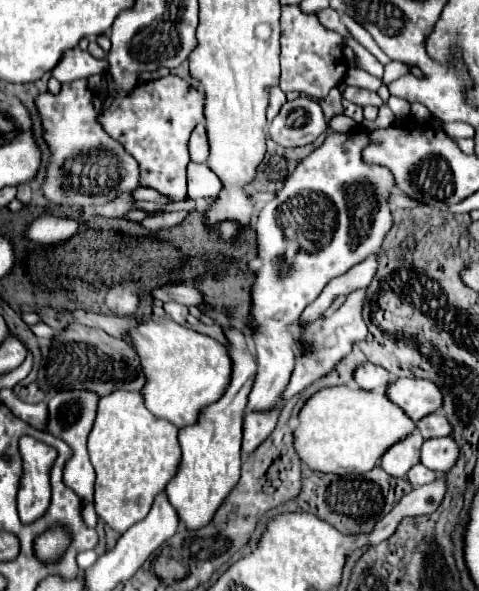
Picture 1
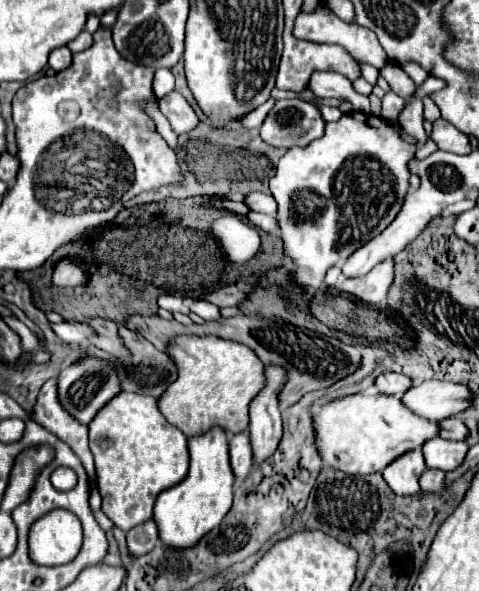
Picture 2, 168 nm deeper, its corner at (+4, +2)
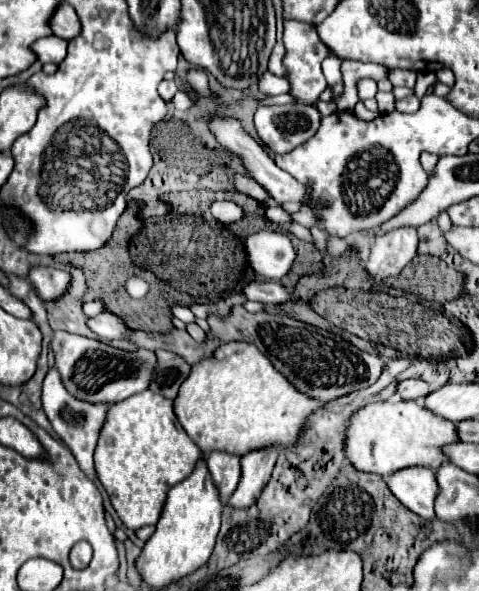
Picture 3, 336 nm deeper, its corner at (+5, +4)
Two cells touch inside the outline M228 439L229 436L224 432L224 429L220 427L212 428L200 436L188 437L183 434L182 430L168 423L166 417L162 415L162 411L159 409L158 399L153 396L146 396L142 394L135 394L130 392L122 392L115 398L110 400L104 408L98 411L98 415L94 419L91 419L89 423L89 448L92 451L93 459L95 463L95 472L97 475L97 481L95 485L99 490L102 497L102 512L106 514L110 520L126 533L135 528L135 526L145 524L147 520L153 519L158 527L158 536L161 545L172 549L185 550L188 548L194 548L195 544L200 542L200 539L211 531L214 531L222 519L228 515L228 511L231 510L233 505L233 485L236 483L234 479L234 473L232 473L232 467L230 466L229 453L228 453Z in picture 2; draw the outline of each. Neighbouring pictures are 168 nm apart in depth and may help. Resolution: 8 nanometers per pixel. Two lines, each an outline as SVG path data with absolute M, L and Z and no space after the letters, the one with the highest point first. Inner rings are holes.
M122 392L110 400L89 423L89 448L95 463L95 485L102 497L102 512L126 533L153 519L153 509L160 492L180 484L188 475L190 453L188 437L168 423L153 396Z
M220 427L212 428L206 434L188 439L190 453L188 475L180 484L160 492L153 509L153 520L156 523L156 527L158 527L159 541L164 547L180 550L194 548L195 544L198 544L203 536L220 526L222 519L231 510L233 505L233 485L236 481L230 466L228 439L229 436Z

